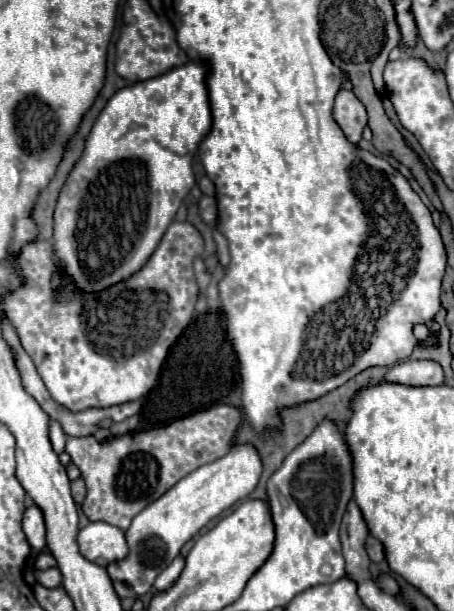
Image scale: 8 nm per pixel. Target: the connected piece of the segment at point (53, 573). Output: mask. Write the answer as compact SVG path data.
M49 568L49 570L43 570L43 572L35 572L35 578L39 584L47 586L47 588L55 588L55 586L61 586L61 572L59 568Z

